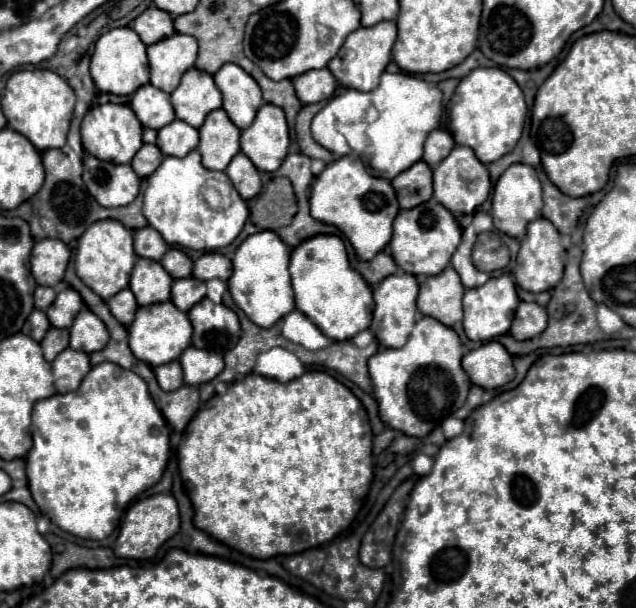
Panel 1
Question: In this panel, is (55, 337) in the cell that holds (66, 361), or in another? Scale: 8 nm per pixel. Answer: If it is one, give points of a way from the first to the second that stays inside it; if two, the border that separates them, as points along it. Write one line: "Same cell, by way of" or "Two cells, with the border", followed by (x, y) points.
Two cells, with the border (51, 363), (58, 357), (58, 354), (61, 354), (64, 350), (66, 350), (66, 348), (69, 347)

